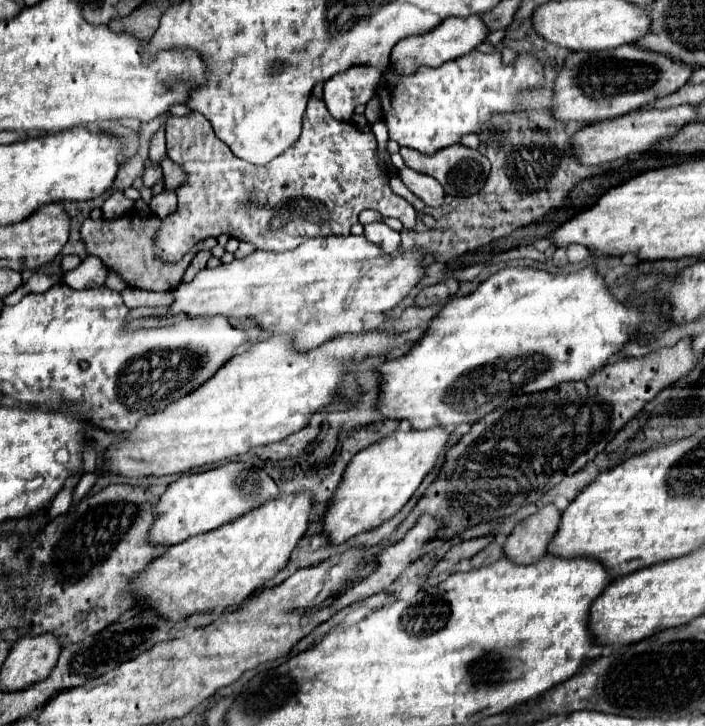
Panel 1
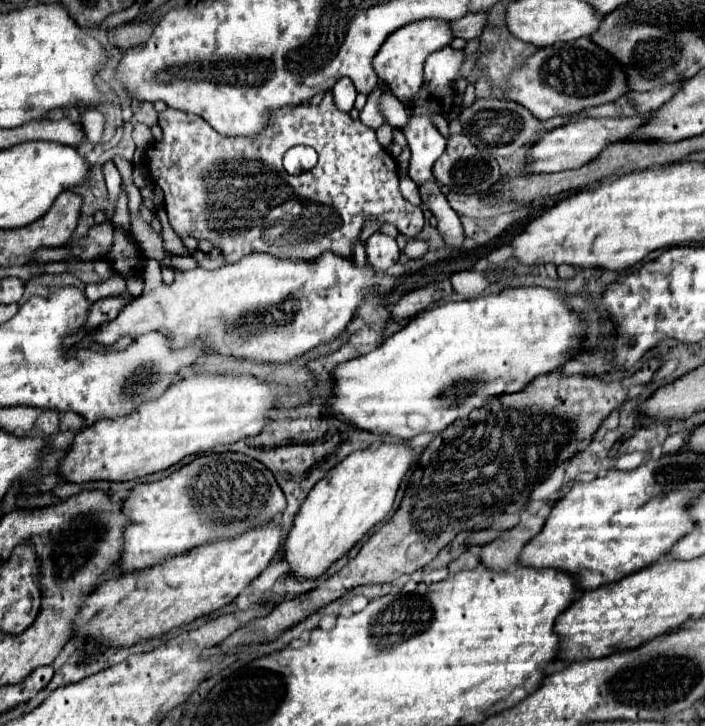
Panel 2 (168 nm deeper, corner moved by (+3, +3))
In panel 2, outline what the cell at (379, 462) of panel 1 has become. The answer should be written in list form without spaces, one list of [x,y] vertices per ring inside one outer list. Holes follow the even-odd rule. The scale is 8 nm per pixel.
[[[380,444],[376,450],[358,450],[344,458],[330,474],[316,482],[302,510],[298,510],[284,542],[284,562],[296,580],[320,578],[360,538],[384,520],[394,504],[398,484],[416,462],[414,450],[404,444]]]

